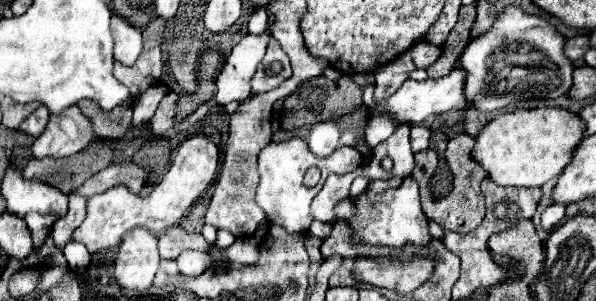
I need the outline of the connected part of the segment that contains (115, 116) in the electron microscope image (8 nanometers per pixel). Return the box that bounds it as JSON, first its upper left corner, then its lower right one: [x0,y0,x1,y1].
[78,100,132,140]

